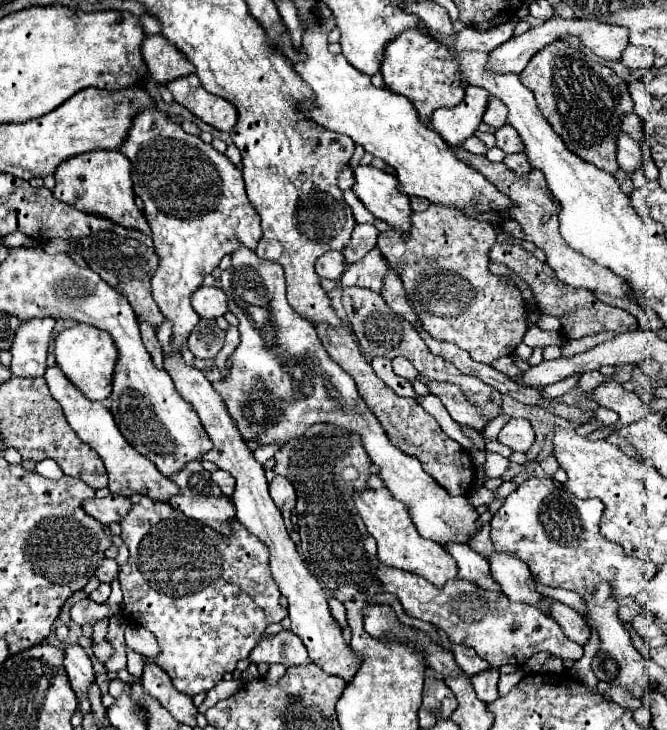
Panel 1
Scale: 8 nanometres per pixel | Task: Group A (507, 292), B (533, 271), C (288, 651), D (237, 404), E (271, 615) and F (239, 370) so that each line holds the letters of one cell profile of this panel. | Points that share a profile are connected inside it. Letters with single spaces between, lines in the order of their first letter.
A
B
C
D F
E

